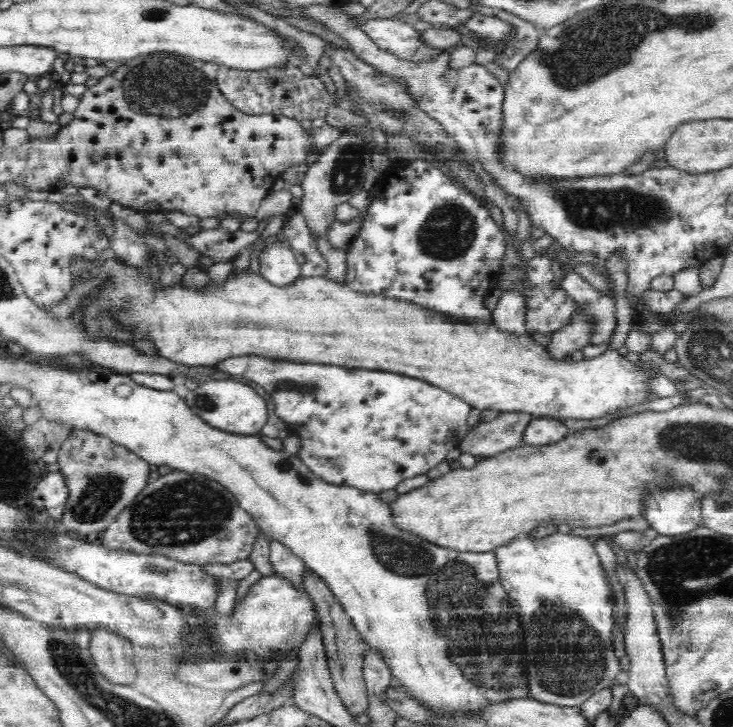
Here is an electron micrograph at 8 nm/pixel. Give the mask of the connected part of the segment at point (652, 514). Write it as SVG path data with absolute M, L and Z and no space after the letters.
M671 491L649 501L646 519L660 535L680 535L704 527L701 506L694 492Z

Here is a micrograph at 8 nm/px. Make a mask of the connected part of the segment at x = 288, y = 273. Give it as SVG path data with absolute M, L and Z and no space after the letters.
M271 240L259 258L260 275L272 286L286 289L303 277L301 258L288 245Z

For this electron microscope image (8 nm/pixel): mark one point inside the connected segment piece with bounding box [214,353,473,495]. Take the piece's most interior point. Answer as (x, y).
(369, 429)

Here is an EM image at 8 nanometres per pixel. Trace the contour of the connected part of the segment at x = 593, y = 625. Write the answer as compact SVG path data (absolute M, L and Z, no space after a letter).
M556 533L542 540L529 540L527 535L522 535L494 552L497 552L501 583L520 606L526 636L527 696L546 704L579 707L594 694L608 690L622 674L623 665L618 661L612 640L616 614L612 585L593 540L571 533Z

